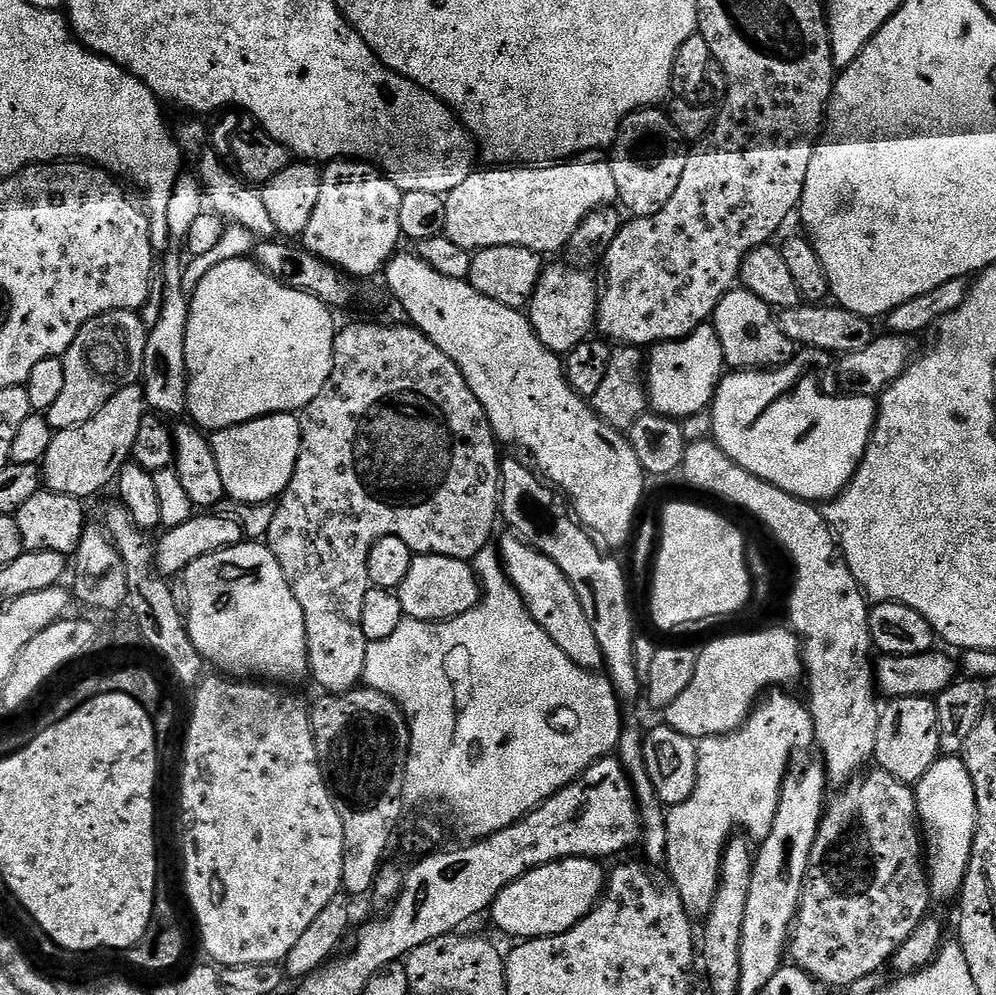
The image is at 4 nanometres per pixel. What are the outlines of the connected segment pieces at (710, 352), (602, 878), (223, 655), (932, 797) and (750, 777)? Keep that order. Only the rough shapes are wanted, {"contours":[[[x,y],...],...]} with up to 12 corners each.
{"contours":[[[710,326],[646,356],[651,411],[705,411],[725,375]],[[587,856],[532,868],[490,917],[508,936],[569,932],[606,891]],[[267,543],[198,558],[189,637],[229,677],[307,677],[302,606]],[[960,756],[915,785],[933,901],[959,897],[976,837]],[[769,695],[696,745],[694,794],[667,809],[666,869],[707,917],[740,829],[778,814],[807,703]]]}

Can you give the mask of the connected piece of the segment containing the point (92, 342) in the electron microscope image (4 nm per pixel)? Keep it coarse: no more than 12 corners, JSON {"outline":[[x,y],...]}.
{"outline":[[139,311],[90,318],[62,357],[46,414],[61,432],[140,380]]}

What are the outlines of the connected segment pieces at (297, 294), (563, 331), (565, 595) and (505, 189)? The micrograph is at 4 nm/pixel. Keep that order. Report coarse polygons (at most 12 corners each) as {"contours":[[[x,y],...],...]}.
{"contours":[[[255,259],[190,295],[188,410],[209,433],[299,414],[333,309]],[[567,262],[543,269],[526,315],[551,352],[593,335],[598,280]],[[514,534],[498,544],[534,622],[579,668],[602,646],[566,574]],[[611,159],[484,166],[444,196],[467,252],[563,253],[617,203]]]}

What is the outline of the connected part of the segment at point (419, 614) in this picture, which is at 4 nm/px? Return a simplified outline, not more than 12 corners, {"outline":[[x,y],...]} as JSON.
{"outline":[[413,555],[398,589],[409,620],[453,620],[482,589],[467,560]]}

